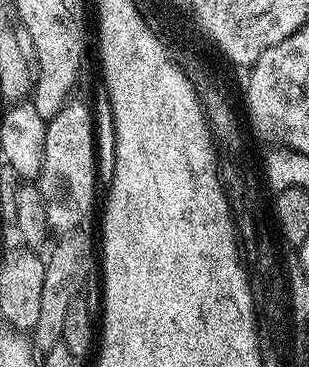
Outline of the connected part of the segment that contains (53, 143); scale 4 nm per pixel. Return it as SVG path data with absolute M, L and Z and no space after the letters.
M72 99L64 104L59 113L47 121L45 142L43 143L43 168L37 177L43 201L47 226L52 233L71 234L78 224L91 212L95 204L95 128L91 125L91 112L81 101Z

